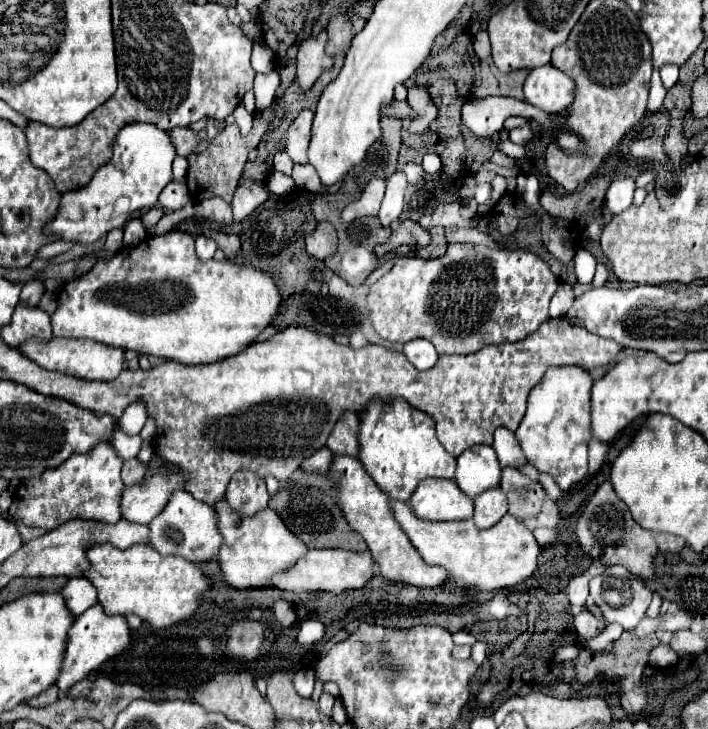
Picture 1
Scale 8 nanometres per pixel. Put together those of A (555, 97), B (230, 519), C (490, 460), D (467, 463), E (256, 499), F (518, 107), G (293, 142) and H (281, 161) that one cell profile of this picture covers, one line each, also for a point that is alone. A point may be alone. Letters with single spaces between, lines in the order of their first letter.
A
B
C D
E
F
G
H

